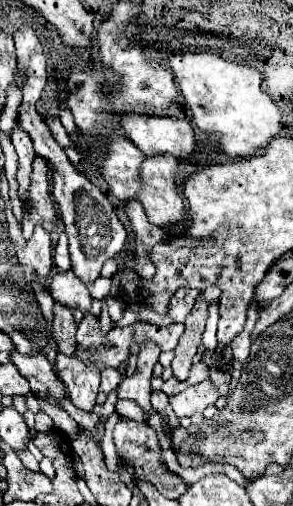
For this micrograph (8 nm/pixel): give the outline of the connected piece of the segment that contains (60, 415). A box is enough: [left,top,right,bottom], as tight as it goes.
[39,400,78,438]

